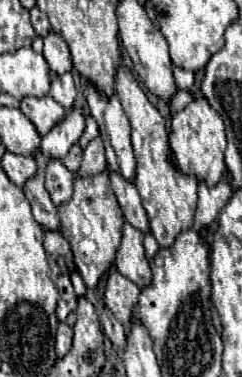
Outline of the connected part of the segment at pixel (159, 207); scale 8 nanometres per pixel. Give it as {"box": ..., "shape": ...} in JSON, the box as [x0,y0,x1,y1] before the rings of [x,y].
{"box":[115,65,197,247],"shape":[[[125,65],[117,67],[115,93],[125,109],[125,115],[131,121],[131,145],[137,159],[135,185],[143,199],[151,233],[161,247],[171,247],[175,237],[193,225],[193,213],[197,207],[197,177],[191,173],[183,173],[173,163],[165,117],[151,105],[145,91],[139,87],[133,71]]]}

